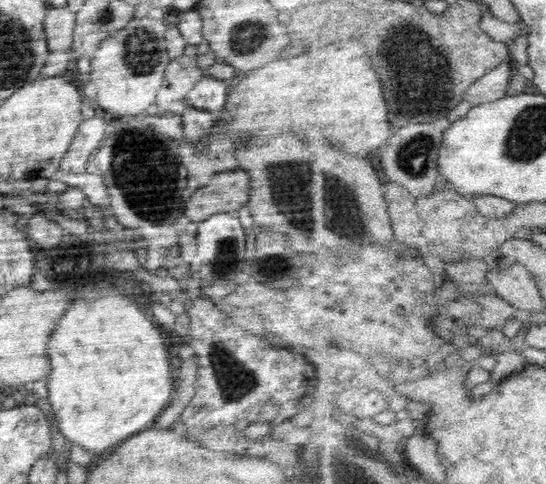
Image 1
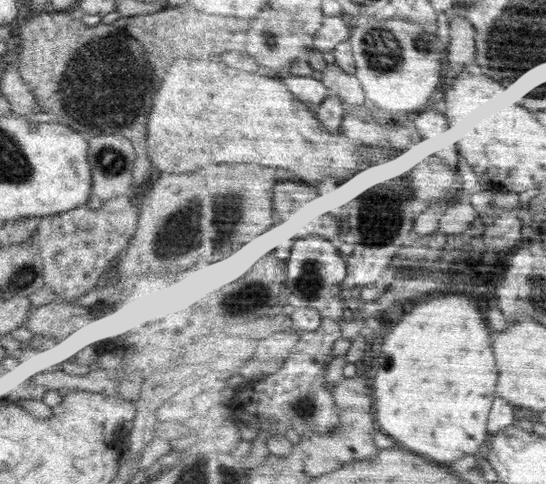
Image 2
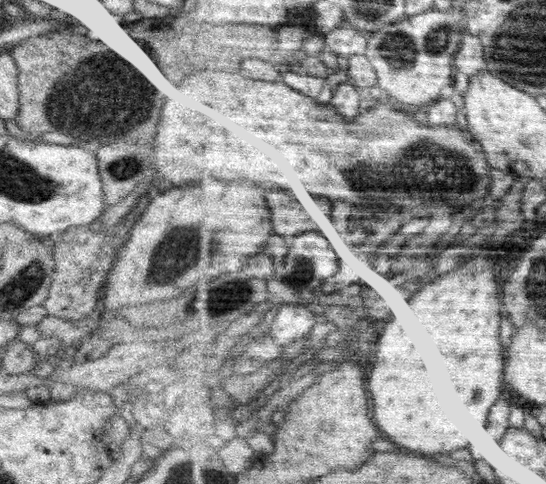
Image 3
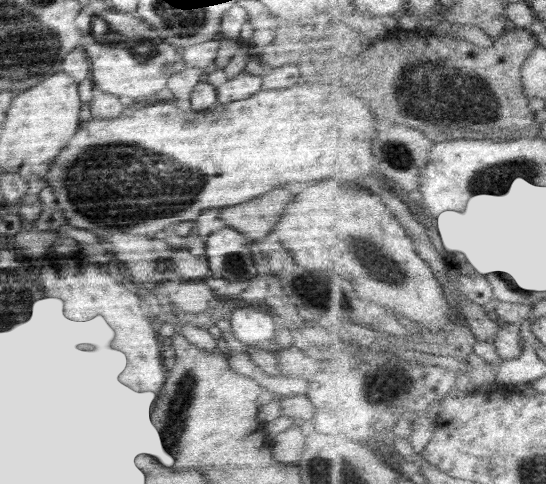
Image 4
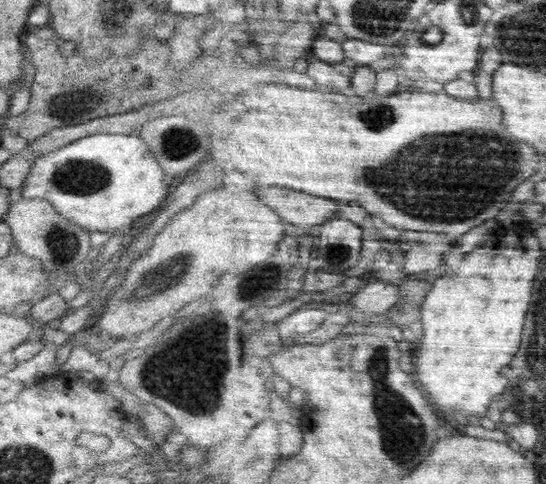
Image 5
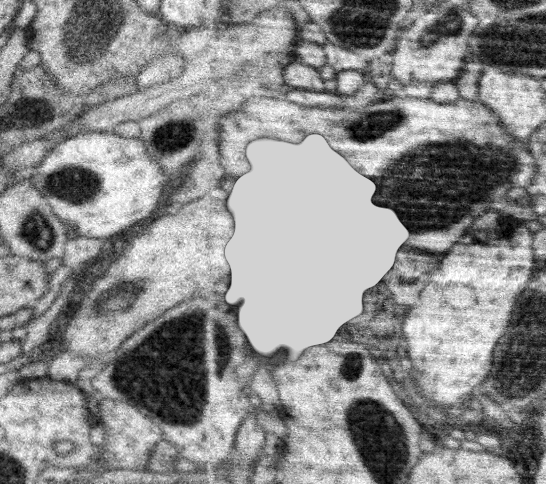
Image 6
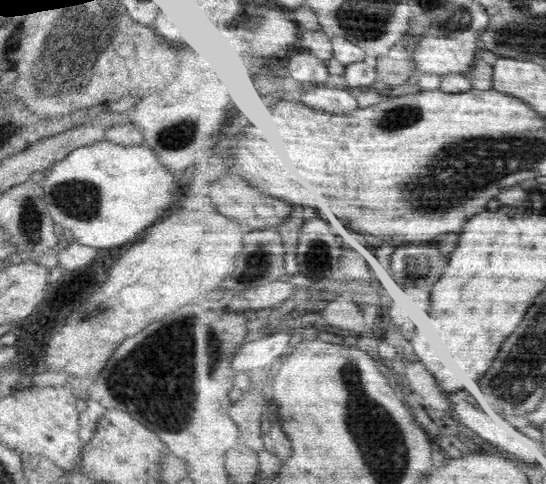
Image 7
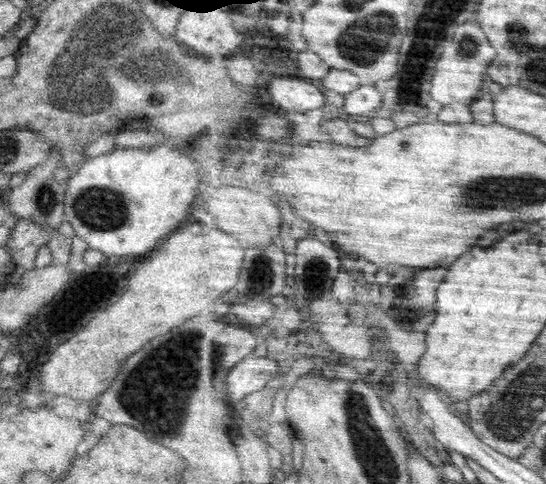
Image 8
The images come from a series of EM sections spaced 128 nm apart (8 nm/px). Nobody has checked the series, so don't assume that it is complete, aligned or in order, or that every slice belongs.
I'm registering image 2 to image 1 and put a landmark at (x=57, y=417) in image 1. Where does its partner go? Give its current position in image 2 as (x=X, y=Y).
(x=481, y=433)

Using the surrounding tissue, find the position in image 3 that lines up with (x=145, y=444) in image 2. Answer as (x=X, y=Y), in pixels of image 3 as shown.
(x=132, y=446)

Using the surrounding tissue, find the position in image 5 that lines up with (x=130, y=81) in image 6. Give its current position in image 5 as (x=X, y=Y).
(x=149, y=76)

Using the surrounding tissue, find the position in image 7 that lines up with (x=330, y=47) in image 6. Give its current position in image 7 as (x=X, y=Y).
(x=336, y=41)

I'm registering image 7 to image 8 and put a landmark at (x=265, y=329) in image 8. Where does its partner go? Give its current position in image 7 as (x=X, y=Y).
(x=264, y=311)

